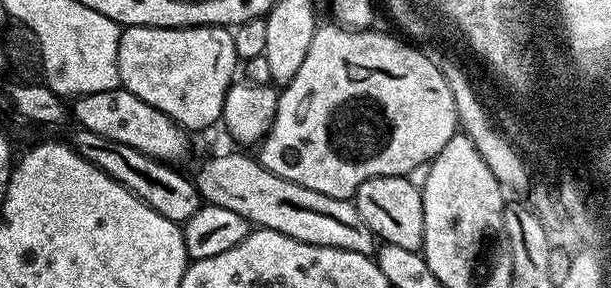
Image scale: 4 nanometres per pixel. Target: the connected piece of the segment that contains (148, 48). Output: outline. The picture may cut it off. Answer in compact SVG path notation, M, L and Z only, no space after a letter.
M125 26L118 40L120 86L158 108L185 131L204 130L221 121L226 92L238 74L232 30L227 26Z

